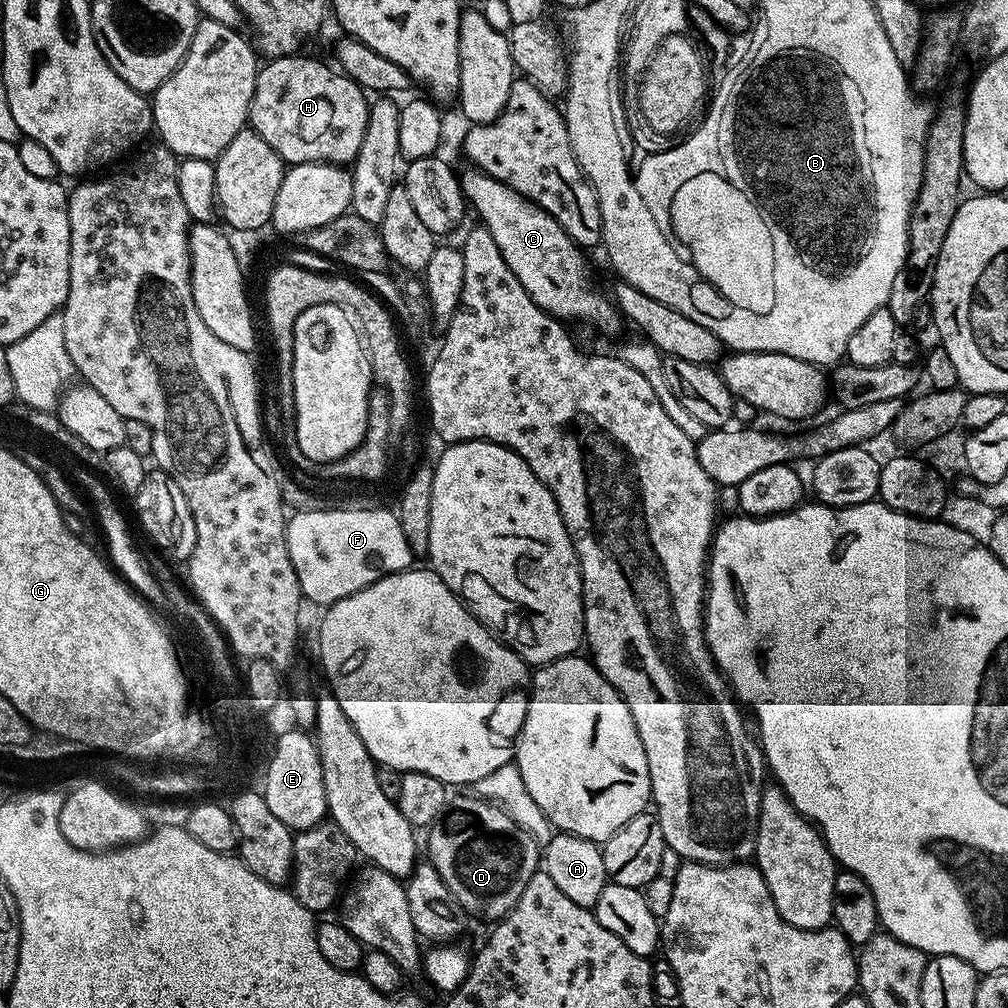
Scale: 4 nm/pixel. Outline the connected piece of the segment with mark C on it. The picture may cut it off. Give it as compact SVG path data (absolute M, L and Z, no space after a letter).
M475 166L465 169L465 172L459 173L464 199L471 207L472 204L476 207L479 223L490 230L498 250L502 250L502 258L506 258L506 266L510 266L514 278L526 286L526 294L534 298L543 312L549 312L561 321L577 320L580 324L593 324L598 331L614 335L622 325L620 309L592 285L592 276L588 273L585 253L580 245L572 241L559 222L533 200L528 200Z

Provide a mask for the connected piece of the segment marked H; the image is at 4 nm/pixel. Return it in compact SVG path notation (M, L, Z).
M297 54L294 56L277 56L269 59L268 64L259 69L256 73L256 85L254 86L254 94L252 95L252 105L248 111L248 119L250 126L262 138L266 138L266 142L270 142L270 146L274 146L274 150L284 159L285 165L291 166L294 164L338 164L341 166L351 165L358 154L358 146L362 146L362 134L366 134L366 122L368 121L368 110L370 107L369 97L366 95L363 88L356 85L356 81L335 67L327 68L320 60L311 60L305 54Z

